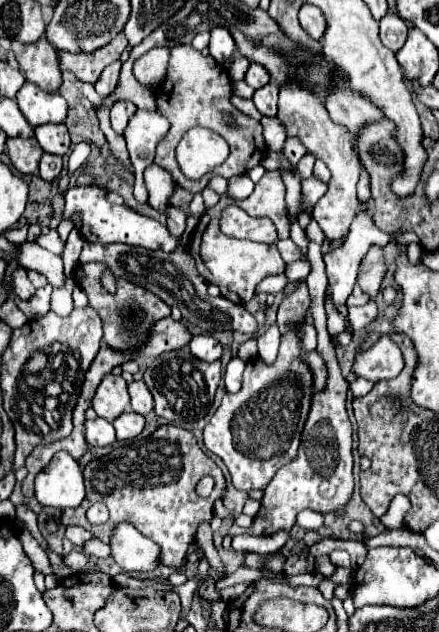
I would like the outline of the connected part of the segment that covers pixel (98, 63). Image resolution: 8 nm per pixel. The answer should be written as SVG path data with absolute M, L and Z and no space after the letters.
M120 32L114 40L110 40L110 44L98 48L96 52L78 52L78 54L70 54L70 52L60 52L58 60L60 60L60 68L64 72L72 72L76 80L80 82L90 82L94 84L102 70L120 60L120 54L126 50L126 36L124 32Z

